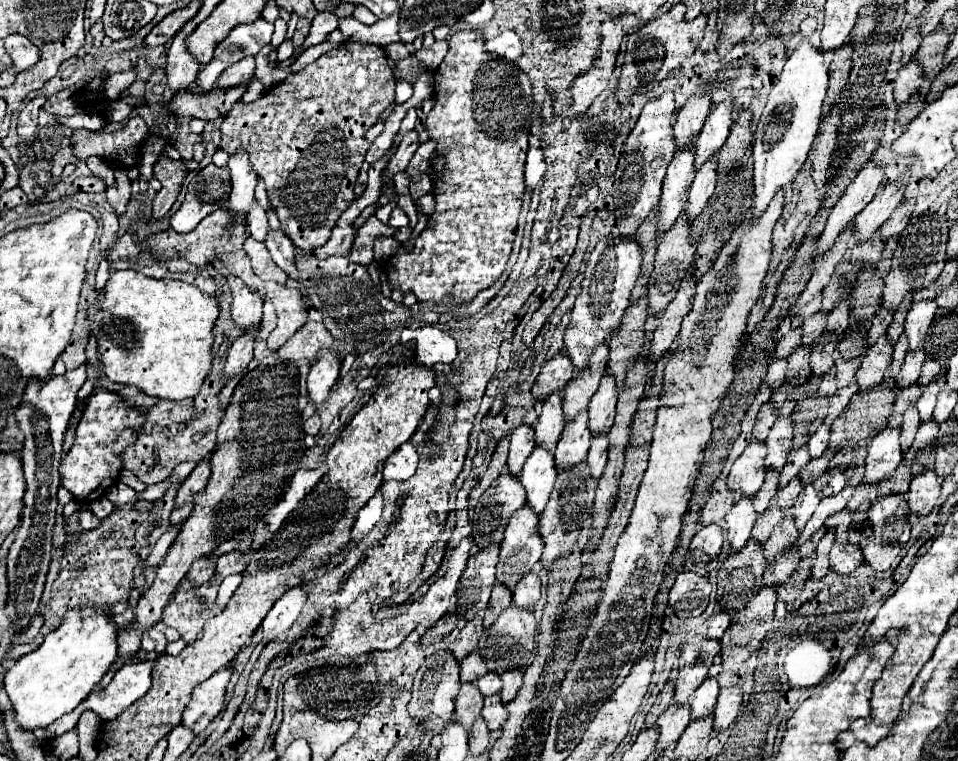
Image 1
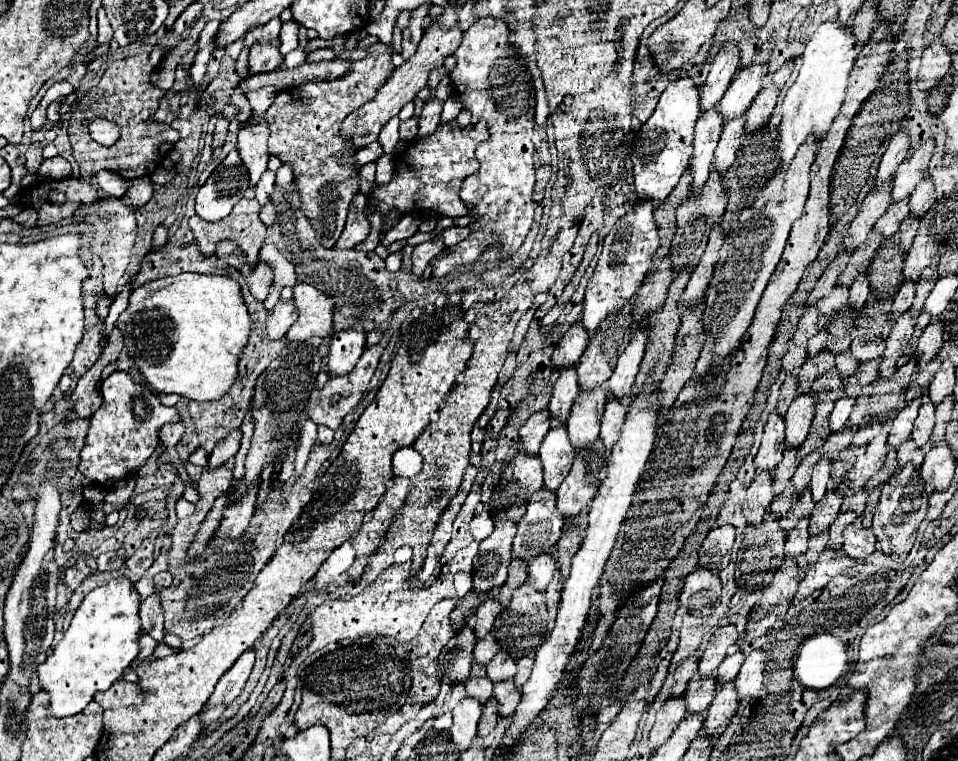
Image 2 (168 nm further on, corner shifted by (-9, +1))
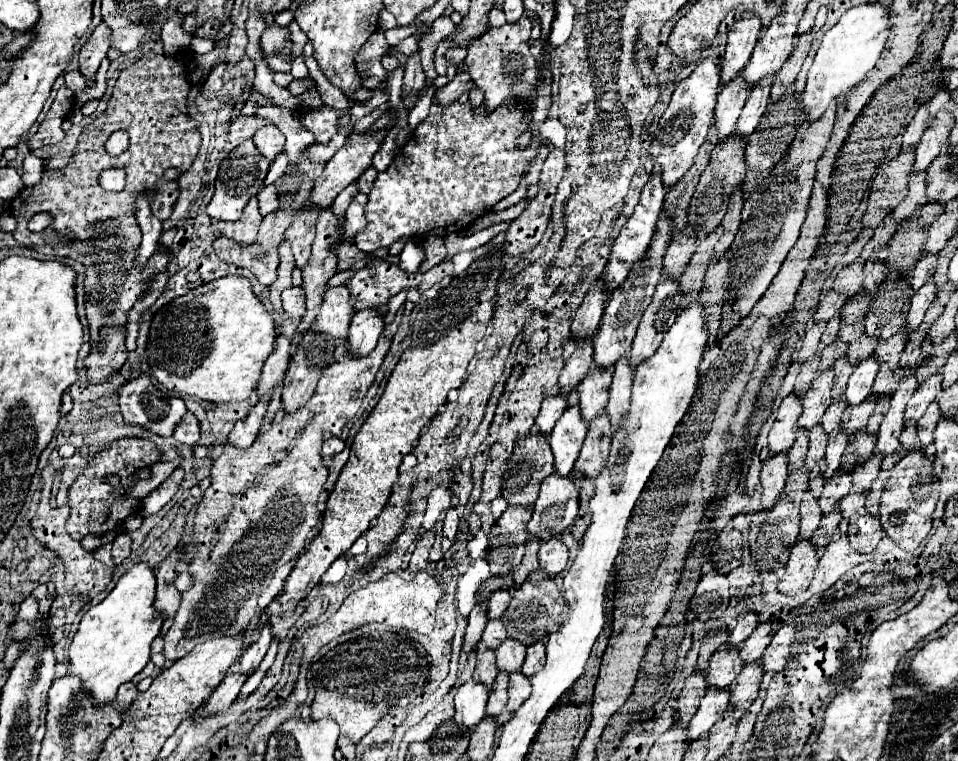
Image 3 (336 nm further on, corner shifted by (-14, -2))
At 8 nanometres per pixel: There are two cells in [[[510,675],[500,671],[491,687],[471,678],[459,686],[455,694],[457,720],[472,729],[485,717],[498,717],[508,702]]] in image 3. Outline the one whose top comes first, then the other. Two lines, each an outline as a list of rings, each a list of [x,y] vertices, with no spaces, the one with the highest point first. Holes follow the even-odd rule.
[[[500,671],[489,690],[486,715],[498,717],[508,702],[508,683],[510,675]]]
[[[471,678],[459,686],[455,694],[457,720],[472,729],[486,715],[490,687]]]

